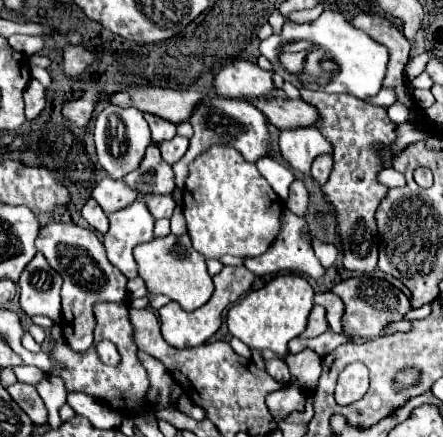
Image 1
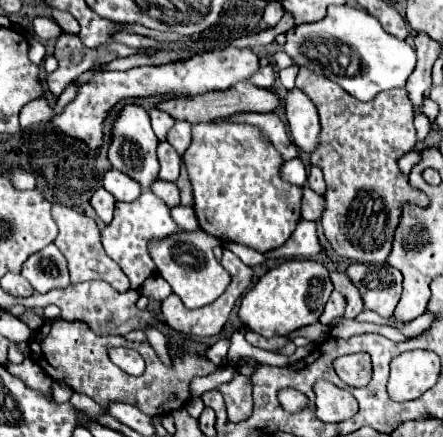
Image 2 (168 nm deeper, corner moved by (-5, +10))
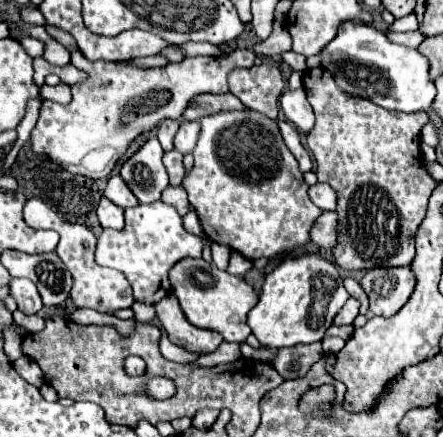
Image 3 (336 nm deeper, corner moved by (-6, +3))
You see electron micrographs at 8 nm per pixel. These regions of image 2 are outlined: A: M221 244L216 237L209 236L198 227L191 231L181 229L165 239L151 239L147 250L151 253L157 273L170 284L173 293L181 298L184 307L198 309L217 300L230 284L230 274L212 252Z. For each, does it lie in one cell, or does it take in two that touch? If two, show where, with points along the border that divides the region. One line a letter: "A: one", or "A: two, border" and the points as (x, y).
A: one

